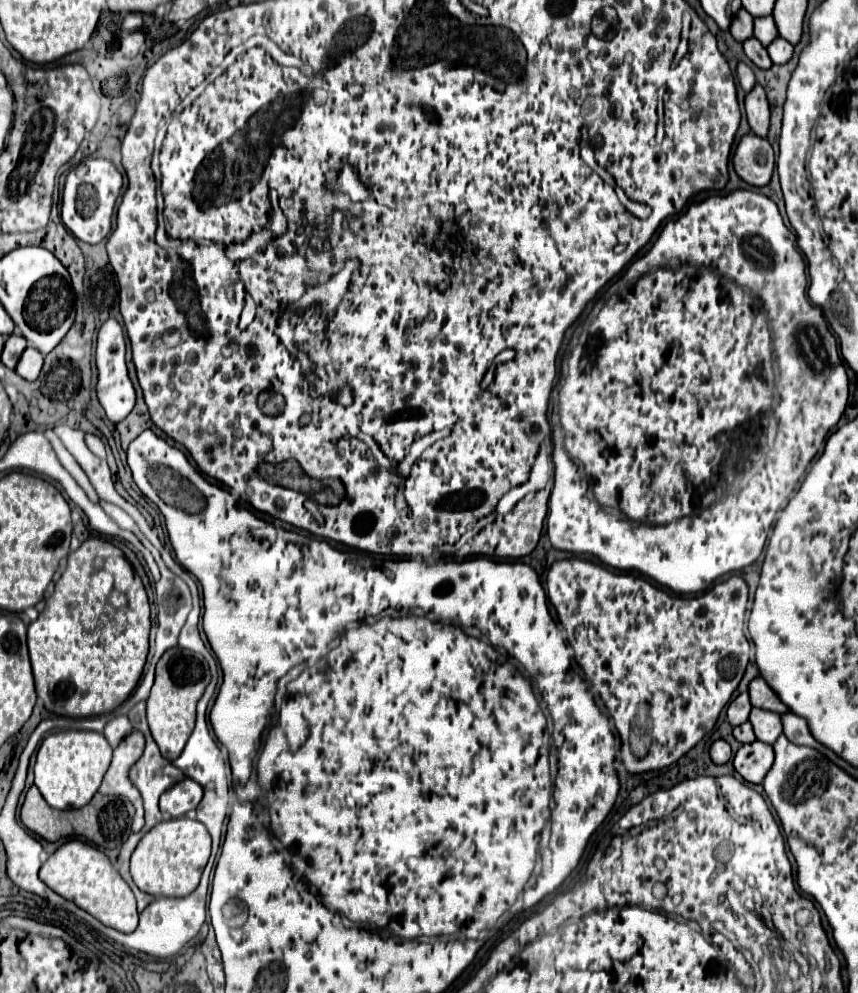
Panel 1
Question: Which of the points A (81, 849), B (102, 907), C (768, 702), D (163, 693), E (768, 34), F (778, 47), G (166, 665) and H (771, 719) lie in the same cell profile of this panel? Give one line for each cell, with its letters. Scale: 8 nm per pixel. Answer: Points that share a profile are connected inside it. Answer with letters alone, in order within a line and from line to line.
A B
C
D G
E
F
H

